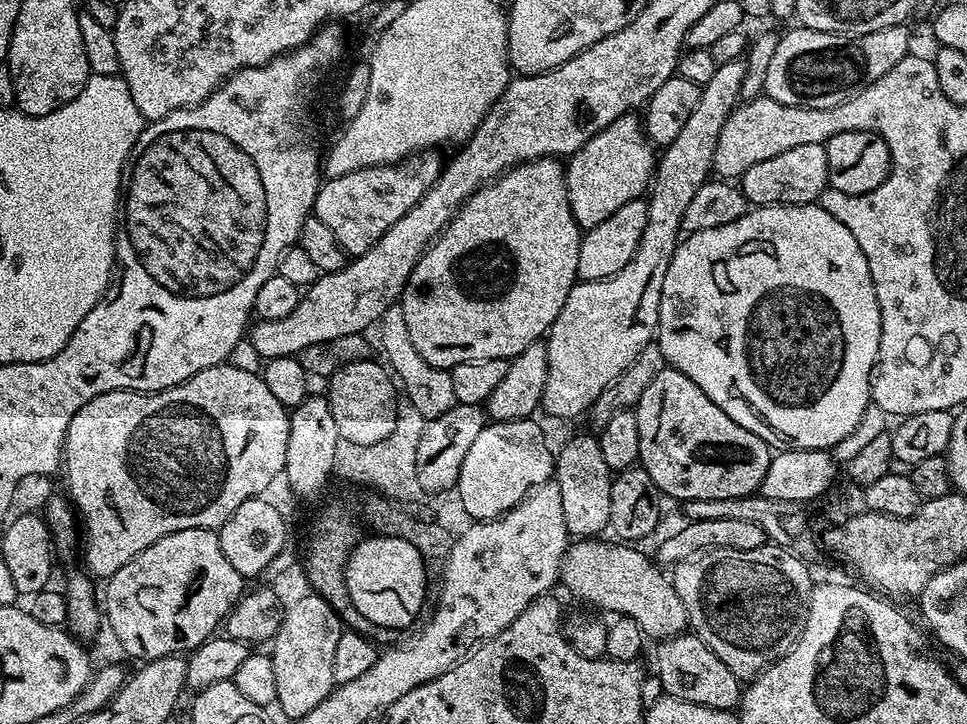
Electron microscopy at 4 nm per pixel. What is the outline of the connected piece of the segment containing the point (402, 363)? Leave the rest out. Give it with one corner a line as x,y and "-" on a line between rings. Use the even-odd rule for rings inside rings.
400,307
388,308
386,314
370,322
370,326
364,329
362,335
373,353
381,352
384,355
383,363
398,381
406,400
413,404
425,421
446,413
457,404
454,386
450,383
450,371
430,366
430,362
426,362
426,358
422,358
418,350
414,350
414,342
410,342
410,330
406,330
406,318

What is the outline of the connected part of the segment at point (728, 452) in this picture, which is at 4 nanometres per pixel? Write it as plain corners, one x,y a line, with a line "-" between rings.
664,367
646,386
635,406
638,422
639,467
650,474
654,486
677,502
751,496
759,489
773,453
758,434
738,426
686,374

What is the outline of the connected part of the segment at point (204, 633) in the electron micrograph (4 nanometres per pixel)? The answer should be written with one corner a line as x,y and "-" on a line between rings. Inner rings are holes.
191,528
178,530
158,538
146,550
142,550
122,570
107,577
108,589
102,592
102,612
106,617
106,624
112,627
120,648
128,656
133,656
136,662
147,662
191,654
196,647
204,644
217,631
216,628
225,623
232,607
240,601
246,592
246,580
230,566
226,554
222,554
220,537
211,528

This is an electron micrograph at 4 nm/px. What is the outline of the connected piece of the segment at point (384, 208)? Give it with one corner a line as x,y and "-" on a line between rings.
436,150
417,152
398,164
379,164
350,174
325,179
316,191
314,214
338,238
338,246
349,257
366,254
436,184
442,167

